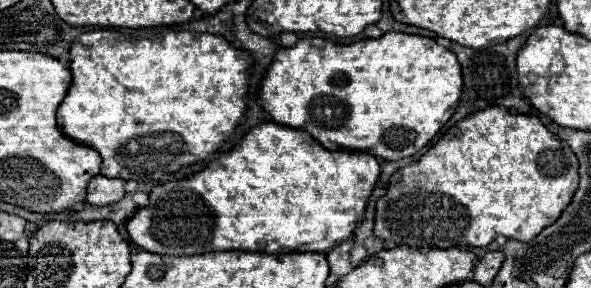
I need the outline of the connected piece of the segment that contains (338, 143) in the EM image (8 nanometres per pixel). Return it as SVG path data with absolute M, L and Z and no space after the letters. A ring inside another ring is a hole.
M391 30L391 32L385 32L379 38L365 38L365 40L357 40L357 42L351 42L351 44L341 44L341 42L327 40L323 36L299 34L295 46L281 48L273 56L273 62L271 62L271 66L267 68L267 72L261 80L259 102L261 102L263 110L267 110L267 114L277 124L283 124L283 126L289 126L289 128L299 128L299 130L311 134L327 150L345 150L345 148L347 150L363 150L363 152L369 152L369 154L381 158L381 160L403 160L403 158L409 158L409 156L417 154L427 144L431 144L431 140L437 136L437 132L443 128L443 124L451 118L451 114L459 106L461 90L463 90L463 76L461 76L461 68L459 68L459 62L455 58L455 54L451 50L439 46L433 38L413 36L413 34L393 32Z

